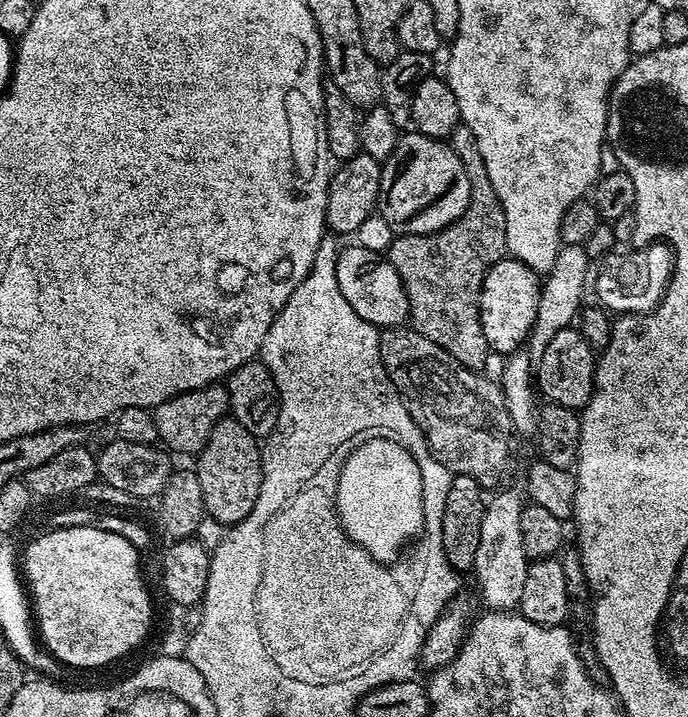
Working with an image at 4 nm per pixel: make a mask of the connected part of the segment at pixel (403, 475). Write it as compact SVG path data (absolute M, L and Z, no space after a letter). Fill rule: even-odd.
M381 436L362 443L336 476L336 512L344 532L377 561L390 564L424 527L421 470L412 453L395 439Z

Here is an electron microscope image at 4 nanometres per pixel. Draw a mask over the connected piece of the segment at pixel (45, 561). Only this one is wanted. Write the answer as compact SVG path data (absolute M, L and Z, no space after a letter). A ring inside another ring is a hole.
M52 528L45 536L38 537L25 552L23 549L22 572L30 589L38 636L43 647L61 665L100 668L134 651L143 642L152 624L152 600L140 577L140 558L141 553L126 539L106 530L92 528Z

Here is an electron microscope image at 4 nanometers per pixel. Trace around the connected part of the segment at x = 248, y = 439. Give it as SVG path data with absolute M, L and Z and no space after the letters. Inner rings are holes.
M225 418L216 423L214 430L210 430L210 438L206 446L195 457L196 465L194 465L198 482L202 482L202 502L207 515L226 526L231 526L242 522L242 518L246 518L250 510L254 510L254 502L258 502L258 490L262 486L262 474L264 473L264 468L260 465L261 455L261 445L250 434L250 430L242 426L242 422Z

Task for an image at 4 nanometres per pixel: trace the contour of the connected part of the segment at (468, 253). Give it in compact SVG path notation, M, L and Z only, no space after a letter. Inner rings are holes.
M458 126L453 130L450 143L458 158L464 164L470 178L472 193L470 202L462 214L450 226L425 236L397 235L396 241L386 251L386 259L398 270L398 278L402 278L402 286L408 299L408 314L411 327L416 329L422 338L430 338L434 346L442 346L450 358L454 358L462 366L483 369L483 364L490 357L490 345L486 342L486 334L482 334L480 321L480 295L486 274L492 267L505 259L508 243L506 242L506 214L498 202L498 194L494 194L494 186L486 174L486 166L482 162L482 154L478 150L478 138L469 128Z

